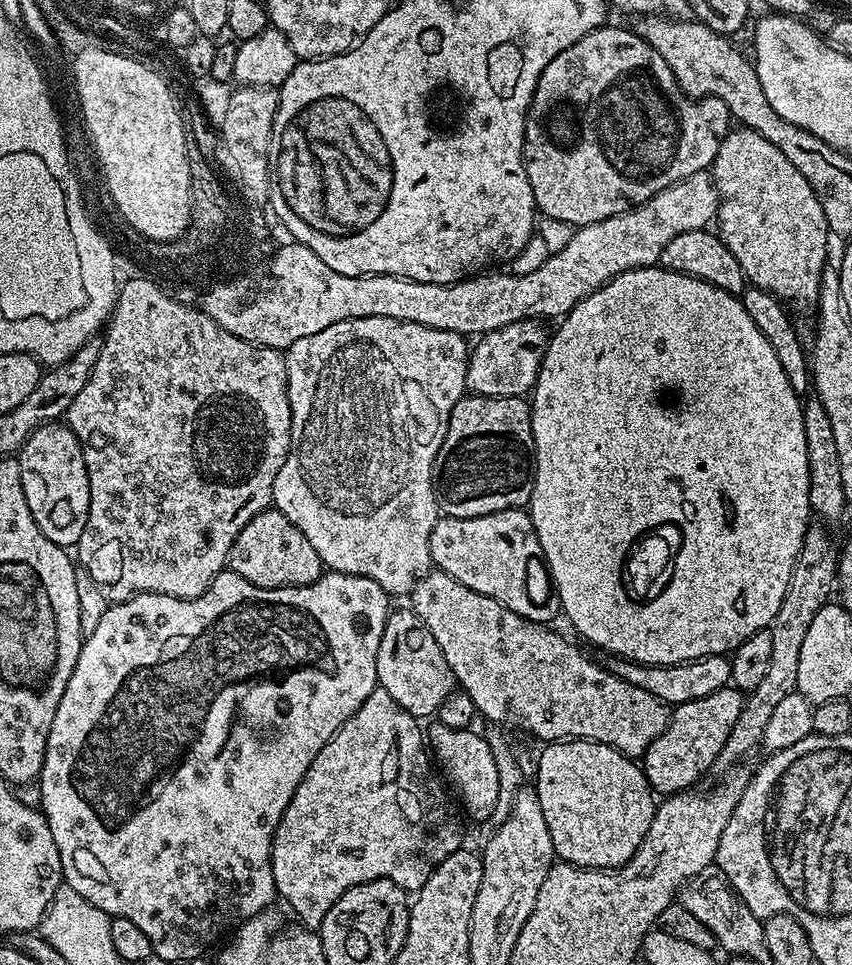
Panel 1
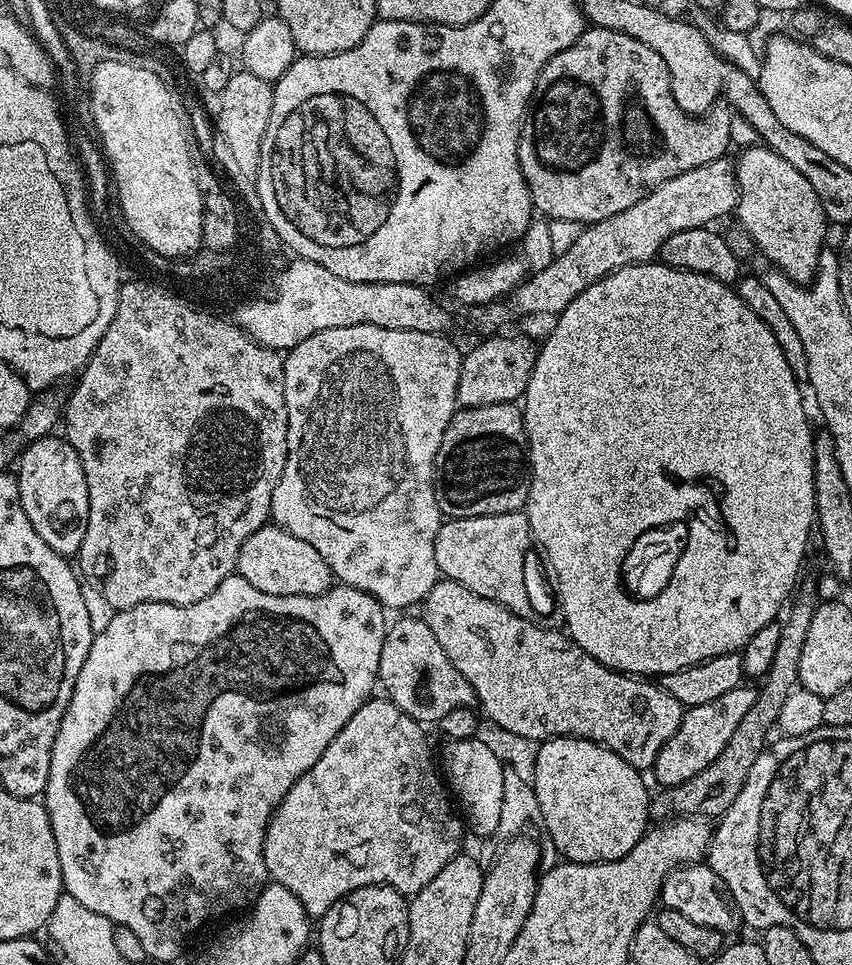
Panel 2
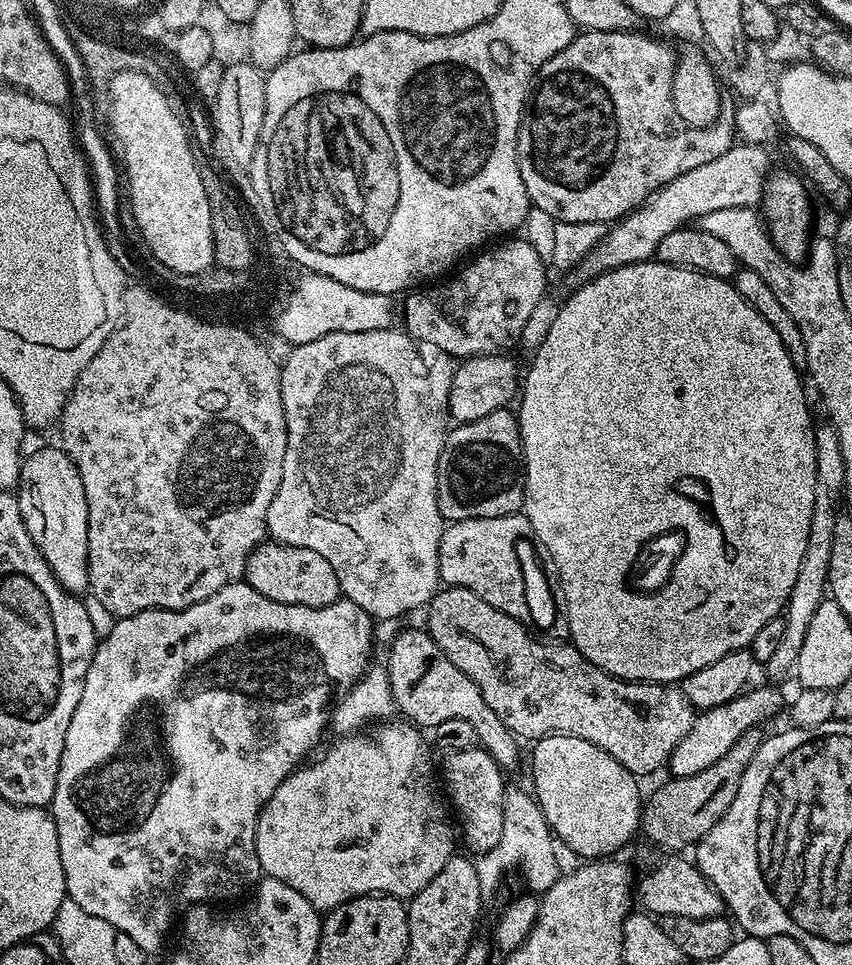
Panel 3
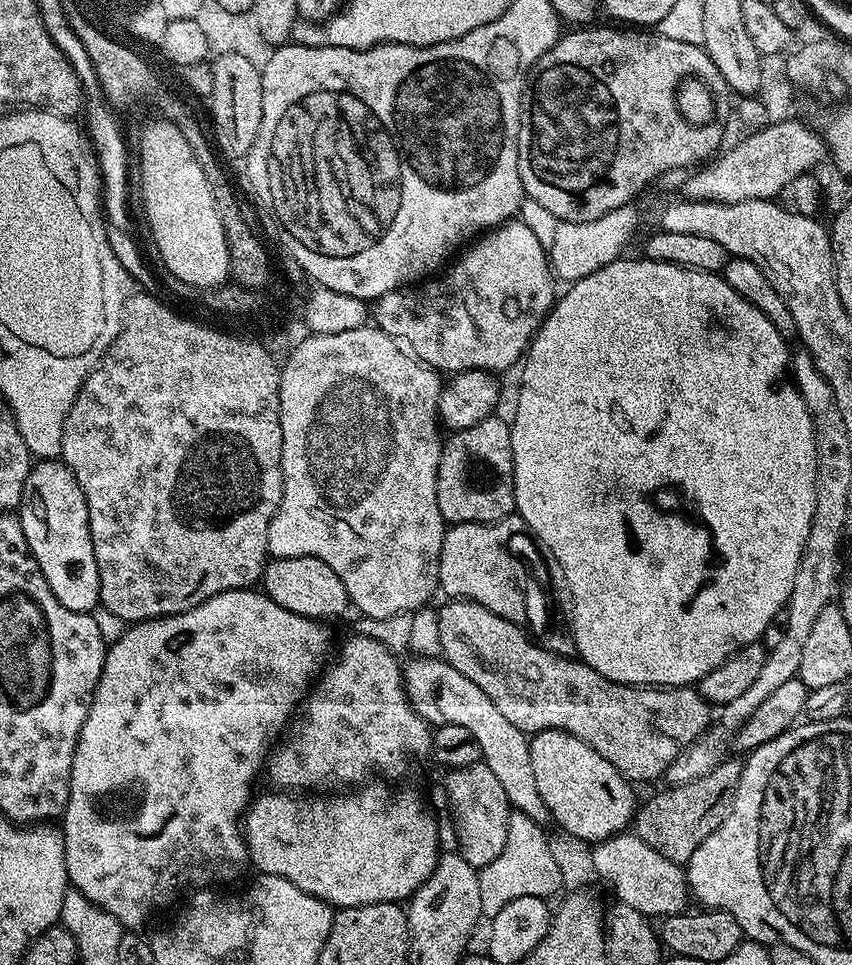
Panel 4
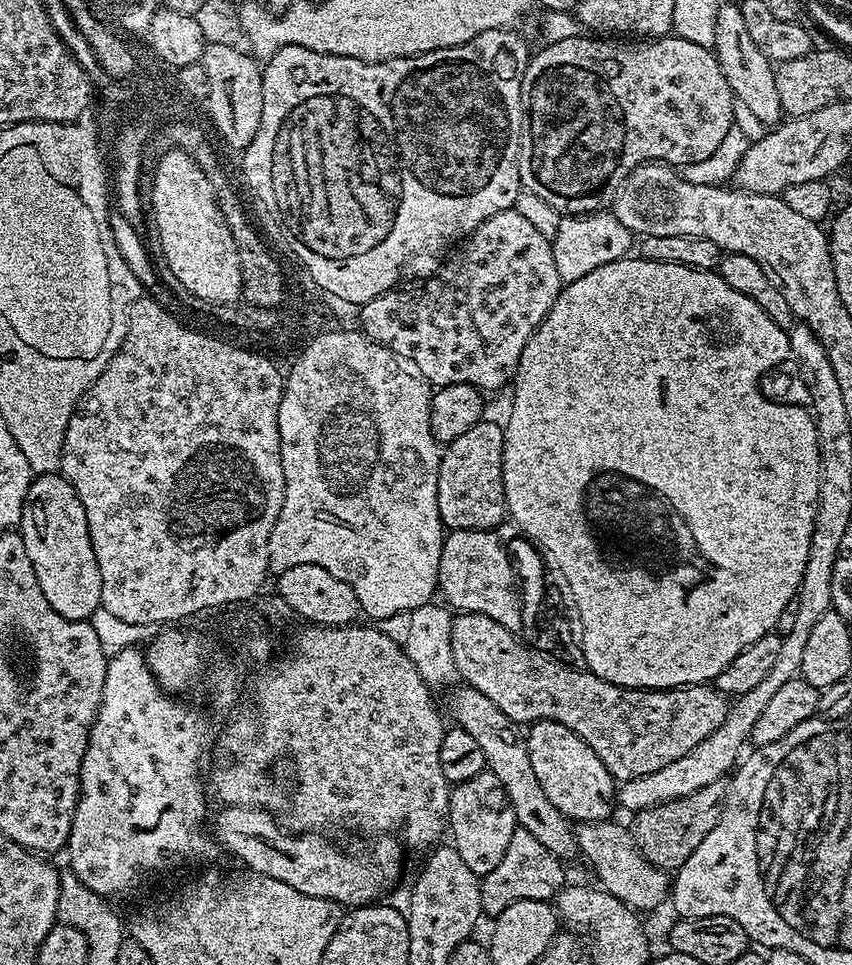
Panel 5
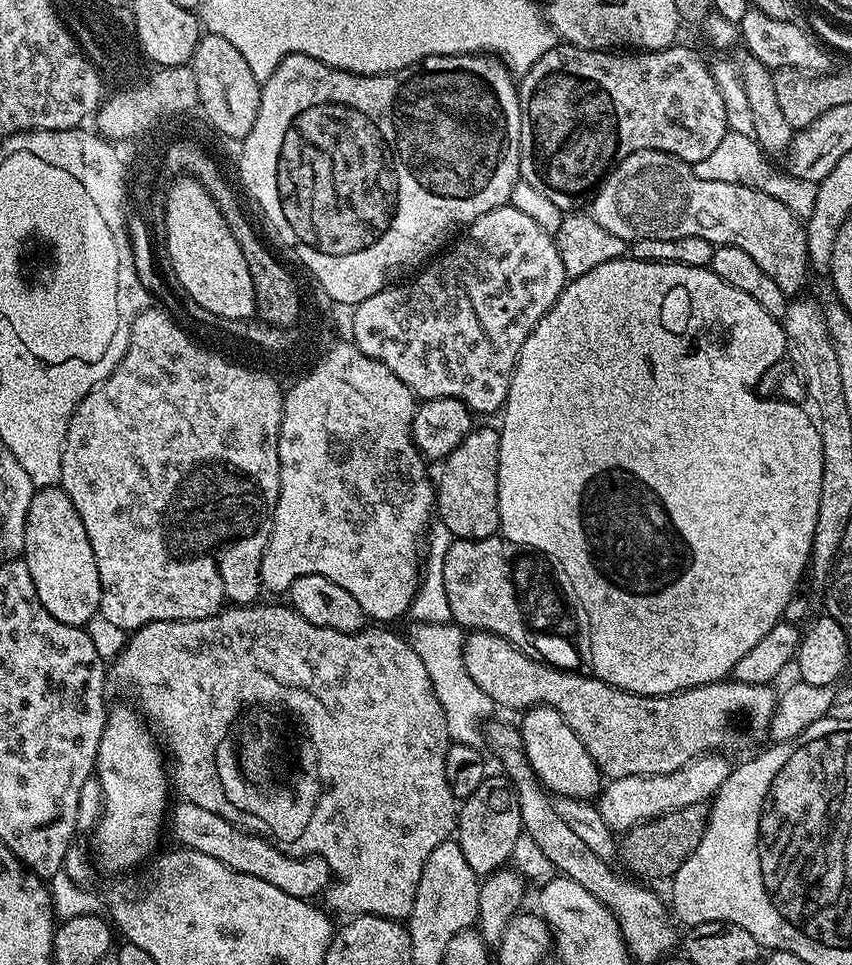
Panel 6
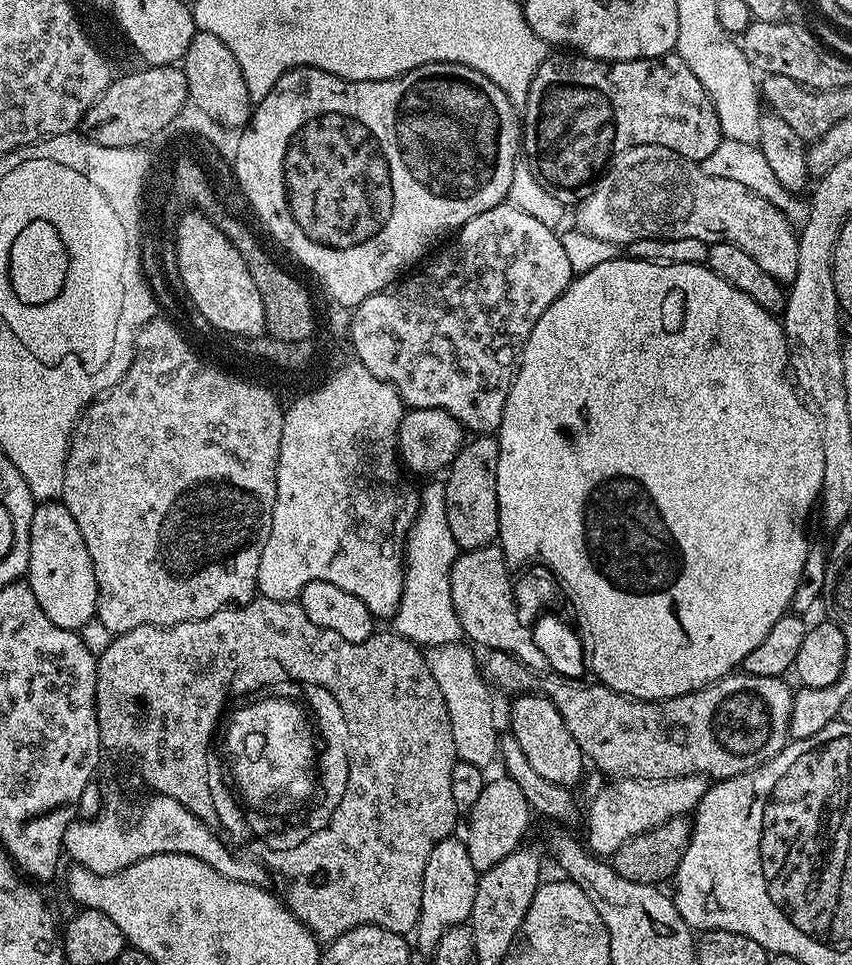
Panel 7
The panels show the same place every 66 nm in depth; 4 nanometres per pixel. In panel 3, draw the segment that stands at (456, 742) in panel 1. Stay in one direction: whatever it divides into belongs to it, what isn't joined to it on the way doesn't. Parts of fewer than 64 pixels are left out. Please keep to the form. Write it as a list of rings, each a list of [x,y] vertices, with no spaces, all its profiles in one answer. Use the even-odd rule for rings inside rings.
[[[479,746],[449,752],[443,758],[445,760],[444,772],[442,768],[442,784],[446,789],[451,811],[458,821],[458,832],[462,837],[463,847],[465,844],[469,848],[467,849],[469,853],[474,852],[472,854],[483,854],[493,850],[494,846],[498,845],[502,831],[505,773],[496,765],[492,755]]]

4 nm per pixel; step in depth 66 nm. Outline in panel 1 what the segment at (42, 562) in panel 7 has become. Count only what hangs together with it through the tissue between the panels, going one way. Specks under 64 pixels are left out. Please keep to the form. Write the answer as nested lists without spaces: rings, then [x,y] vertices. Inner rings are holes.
[[[67,423],[44,424],[28,435],[28,441],[20,447],[18,459],[22,470],[22,494],[26,494],[26,506],[30,506],[34,522],[38,522],[38,530],[55,544],[77,544],[90,510],[90,482],[78,438]]]

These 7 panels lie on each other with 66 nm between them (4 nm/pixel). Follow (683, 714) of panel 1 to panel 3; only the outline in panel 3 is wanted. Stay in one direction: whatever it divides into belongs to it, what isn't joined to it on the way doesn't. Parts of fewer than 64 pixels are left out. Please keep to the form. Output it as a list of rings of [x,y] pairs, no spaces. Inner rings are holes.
[[[754,688],[745,691],[738,698],[734,698],[722,706],[705,708],[697,715],[686,738],[682,738],[682,742],[678,742],[678,746],[674,746],[668,759],[666,768],[667,771],[672,771],[669,773],[673,777],[698,774],[702,770],[706,770],[706,766],[714,766],[714,762],[718,762],[718,758],[722,758],[722,754],[726,754],[726,750],[730,750],[730,746],[734,746],[734,742],[738,742],[738,738],[742,738],[742,734],[746,734],[746,730],[760,728],[763,720],[770,719],[783,704],[785,707],[786,700],[780,697],[778,689]]]

